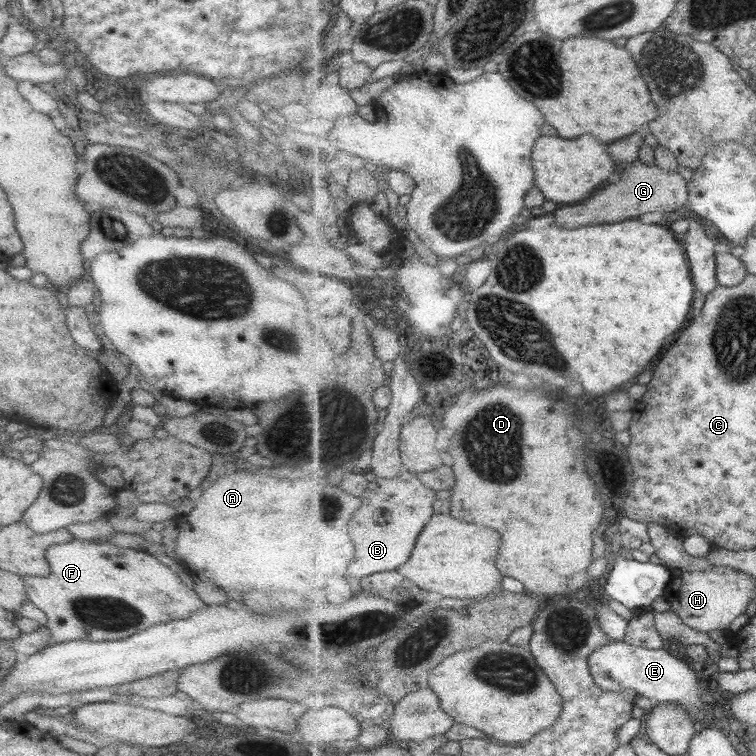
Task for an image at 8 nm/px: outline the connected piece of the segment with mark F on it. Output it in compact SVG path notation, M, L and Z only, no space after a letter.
M73 540L45 549L45 561L49 565L47 577L25 576L22 580L27 600L45 613L45 627L50 631L51 639L55 643L124 639L155 624L189 618L193 612L206 607L175 572L163 566L151 554L137 552L135 549L119 548L108 542Z

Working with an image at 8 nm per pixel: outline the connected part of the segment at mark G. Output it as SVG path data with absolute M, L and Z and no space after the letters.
M635 161L589 199L572 207L561 208L554 218L567 228L579 228L589 224L615 224L623 220L638 219L647 212L673 214L675 211L686 211L689 195L688 181L679 172Z

